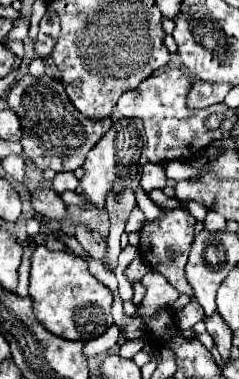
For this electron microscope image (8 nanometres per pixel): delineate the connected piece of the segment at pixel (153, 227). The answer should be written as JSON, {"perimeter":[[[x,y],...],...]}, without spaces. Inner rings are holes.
{"perimeter":[[[182,208],[166,210],[166,214],[160,220],[144,224],[144,228],[140,230],[140,246],[138,246],[140,256],[150,264],[150,268],[160,272],[180,294],[188,294],[188,296],[192,296],[192,288],[186,280],[184,266],[188,260],[190,246],[194,242],[194,226],[196,226],[196,220],[188,210],[182,210]]]}

